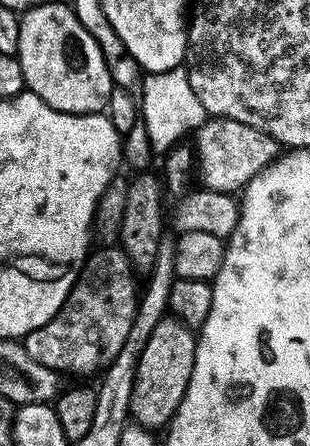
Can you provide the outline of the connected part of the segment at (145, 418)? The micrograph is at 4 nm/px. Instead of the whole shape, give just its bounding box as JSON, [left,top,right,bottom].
[131,316,196,428]

